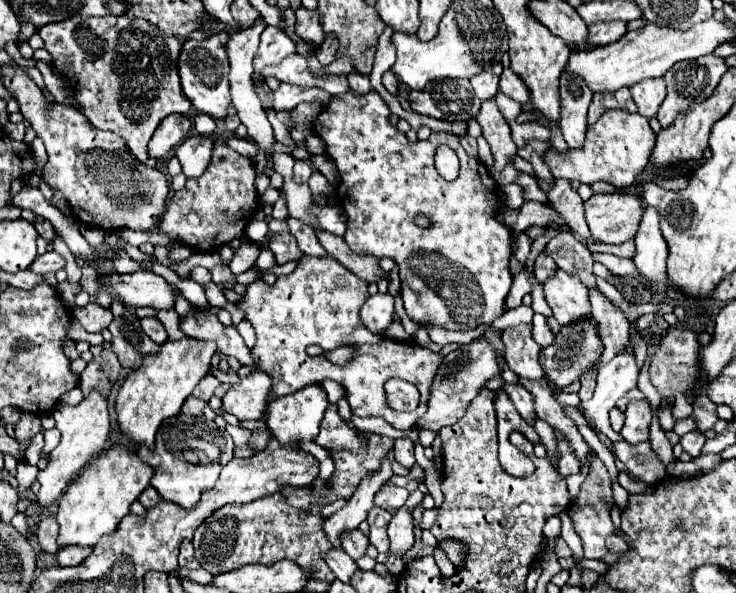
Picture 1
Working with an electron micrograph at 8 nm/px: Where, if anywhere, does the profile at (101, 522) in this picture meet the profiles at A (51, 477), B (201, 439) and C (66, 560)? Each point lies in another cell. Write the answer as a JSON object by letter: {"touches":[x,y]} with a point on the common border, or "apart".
{"A":{"touches":[82,470]},"B":{"touches":[147,464]},"C":{"touches":[77,545]}}

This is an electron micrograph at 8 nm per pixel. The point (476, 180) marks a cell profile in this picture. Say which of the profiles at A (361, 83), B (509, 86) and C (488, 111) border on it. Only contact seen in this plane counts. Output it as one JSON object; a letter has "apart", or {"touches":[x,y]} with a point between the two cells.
{"A":{"touches":[359,93]},"B":"apart","C":{"touches":[491,175]}}

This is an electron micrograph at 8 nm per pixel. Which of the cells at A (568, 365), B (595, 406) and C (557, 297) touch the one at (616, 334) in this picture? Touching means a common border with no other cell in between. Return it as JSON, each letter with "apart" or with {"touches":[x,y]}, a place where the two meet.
{"A":{"touches":[602,348]},"B":{"touches":[616,354]},"C":{"touches":[590,303]}}

